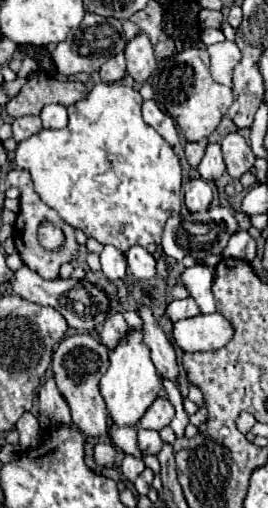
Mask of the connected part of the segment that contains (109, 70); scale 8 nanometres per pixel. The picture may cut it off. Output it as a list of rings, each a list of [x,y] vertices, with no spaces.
[[[123,54],[113,56],[111,60],[107,60],[99,68],[99,76],[103,82],[119,82],[125,74],[127,74],[127,70],[125,70],[125,56]]]

